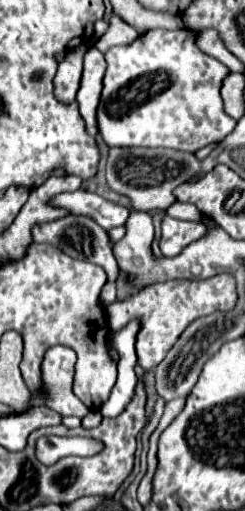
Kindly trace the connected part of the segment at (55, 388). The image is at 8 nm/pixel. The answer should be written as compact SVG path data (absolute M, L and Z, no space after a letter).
M57 345L51 347L45 353L43 359L43 387L47 399L39 399L39 395L33 395L31 407L35 405L45 405L59 415L75 415L83 419L89 411L87 407L71 393L71 383L73 383L73 373L75 373L75 361L77 355L69 347Z

